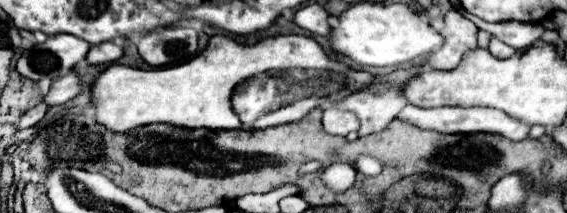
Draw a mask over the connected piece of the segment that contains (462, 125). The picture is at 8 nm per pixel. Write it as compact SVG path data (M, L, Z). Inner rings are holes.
M406 106L396 117L398 120L406 120L418 128L430 128L442 134L460 134L460 132L498 132L510 140L522 140L528 136L530 126L508 116L502 110L496 108L460 108L460 106L450 106L450 108L418 108L418 106Z

